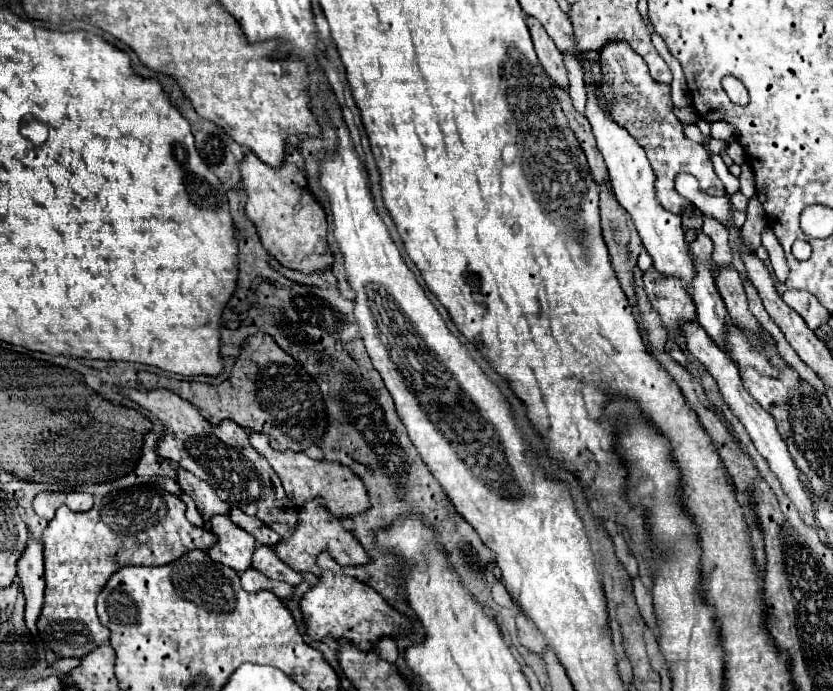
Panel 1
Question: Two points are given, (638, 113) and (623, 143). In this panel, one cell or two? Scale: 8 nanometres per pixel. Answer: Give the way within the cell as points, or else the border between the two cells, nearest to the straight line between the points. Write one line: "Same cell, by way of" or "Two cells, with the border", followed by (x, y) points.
Two cells, with the border (600, 96), (608, 115), (618, 125), (627, 130), (645, 151), (649, 164), (655, 173), (656, 180), (654, 185), (657, 200), (667, 210)

